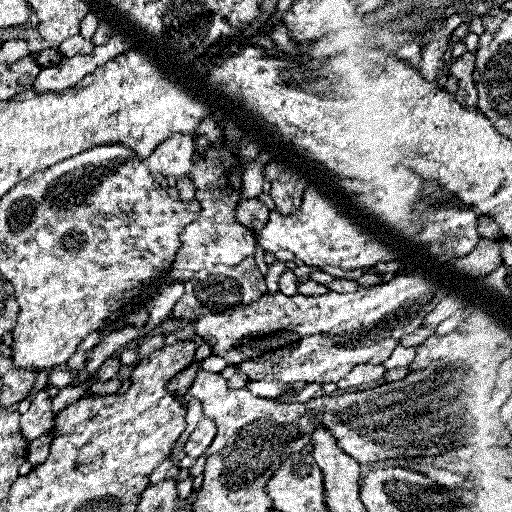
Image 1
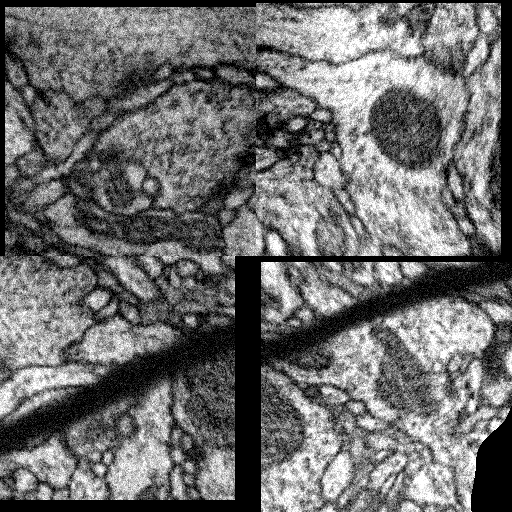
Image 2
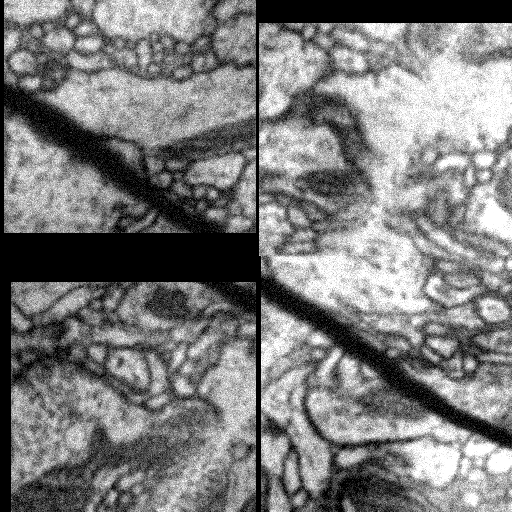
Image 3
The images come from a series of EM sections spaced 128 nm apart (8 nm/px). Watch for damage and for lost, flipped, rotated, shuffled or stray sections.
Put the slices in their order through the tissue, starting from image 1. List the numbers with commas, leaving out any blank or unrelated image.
1, 3, 2

